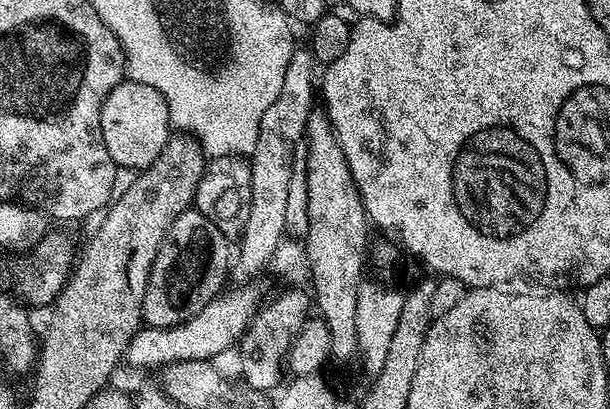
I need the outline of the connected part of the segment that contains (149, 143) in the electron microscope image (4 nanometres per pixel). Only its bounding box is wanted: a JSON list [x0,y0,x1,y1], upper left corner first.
[99,81,173,169]

